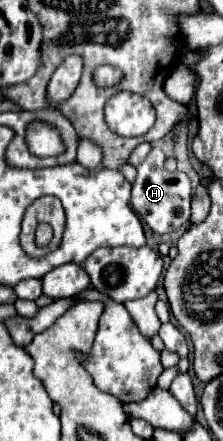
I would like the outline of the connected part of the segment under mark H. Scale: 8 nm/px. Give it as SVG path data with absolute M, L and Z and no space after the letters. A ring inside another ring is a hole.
M154 147L148 157L136 167L136 179L132 183L132 209L154 233L172 233L190 219L190 179L182 171L166 171L164 161L166 155L162 149Z

